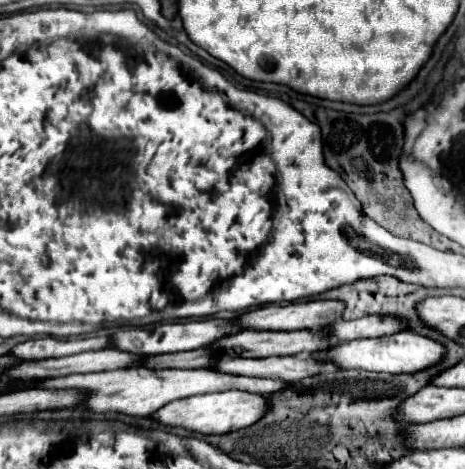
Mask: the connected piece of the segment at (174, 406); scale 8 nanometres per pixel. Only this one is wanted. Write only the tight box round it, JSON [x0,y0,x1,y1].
[153,391,269,435]

